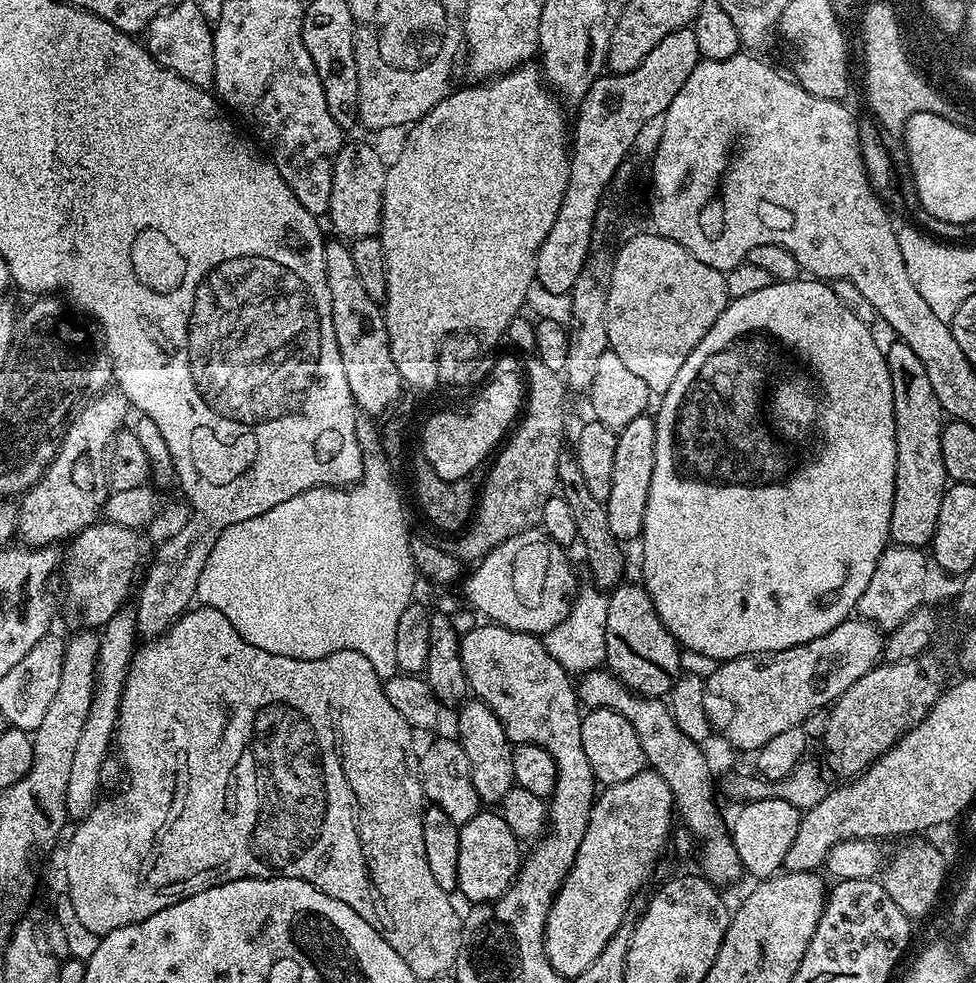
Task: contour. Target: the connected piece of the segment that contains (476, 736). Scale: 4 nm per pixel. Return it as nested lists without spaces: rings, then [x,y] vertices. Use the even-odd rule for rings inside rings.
[[[472,698],[461,704],[455,716],[455,735],[462,750],[466,750],[466,758],[470,762],[470,778],[474,778],[474,790],[478,790],[481,805],[499,805],[500,800],[506,796],[506,790],[513,788],[516,783],[512,761],[513,741],[508,739],[504,724],[498,722],[494,710],[490,710],[490,706],[480,700]]]

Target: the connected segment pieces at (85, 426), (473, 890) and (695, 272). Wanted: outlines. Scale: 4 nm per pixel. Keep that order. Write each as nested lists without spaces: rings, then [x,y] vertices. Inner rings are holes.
[[[105,390],[101,392],[100,395],[93,398],[85,408],[80,409],[80,411],[76,413],[76,417],[69,423],[67,430],[64,431],[64,440],[60,443],[60,448],[56,452],[56,457],[52,459],[50,466],[44,471],[40,481],[38,481],[29,492],[23,493],[22,499],[19,501],[21,504],[18,504],[18,513],[16,516],[16,536],[21,545],[30,548],[47,548],[49,546],[56,546],[59,545],[59,540],[64,540],[63,542],[71,541],[72,537],[78,535],[82,529],[90,527],[90,525],[97,523],[97,521],[101,519],[102,509],[107,505],[108,497],[110,495],[106,461],[109,459],[112,442],[116,439],[117,432],[125,427],[124,419],[127,418],[128,412],[130,413],[129,402],[119,390]]]
[[[482,810],[470,818],[470,822],[459,825],[458,838],[458,882],[459,895],[469,900],[469,905],[491,904],[516,880],[520,873],[522,844],[516,839],[514,830],[506,826],[499,811]]]
[[[647,231],[640,232],[637,236],[630,237],[629,240],[627,237],[621,243],[620,249],[616,251],[614,274],[610,274],[610,294],[606,298],[606,334],[608,335],[609,349],[614,354],[618,354],[618,359],[637,378],[642,378],[642,382],[646,382],[649,393],[653,397],[659,398],[663,396],[666,390],[670,390],[670,382],[674,382],[678,370],[682,370],[682,362],[686,362],[686,358],[690,358],[694,346],[698,346],[698,342],[702,342],[702,338],[706,338],[706,334],[710,334],[710,326],[714,326],[714,322],[718,322],[718,318],[726,310],[726,306],[730,302],[730,297],[724,281],[725,273],[706,266],[706,262],[698,262],[698,258],[694,258],[694,254],[690,254],[690,250],[678,246],[678,242],[674,242],[665,236],[658,236],[655,231]]]

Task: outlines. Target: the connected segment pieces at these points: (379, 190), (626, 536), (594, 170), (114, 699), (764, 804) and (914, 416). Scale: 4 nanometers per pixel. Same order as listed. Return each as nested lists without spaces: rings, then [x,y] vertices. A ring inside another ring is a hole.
[[[348,142],[340,149],[332,167],[330,206],[326,217],[327,223],[332,223],[333,230],[340,235],[337,237],[351,242],[379,233],[382,222],[385,171],[386,160],[383,160],[368,144]]]
[[[645,414],[634,418],[634,422],[616,433],[618,447],[614,449],[614,475],[607,502],[610,530],[621,542],[639,541],[644,530],[646,500],[650,498],[650,476],[654,474],[654,442],[656,421]]]
[[[691,27],[678,30],[650,54],[638,66],[638,70],[623,74],[604,74],[590,86],[590,90],[579,101],[580,113],[574,120],[574,166],[568,170],[568,185],[558,218],[550,226],[550,234],[542,242],[536,259],[535,283],[546,286],[554,294],[571,293],[582,262],[590,250],[590,230],[594,230],[594,214],[605,199],[610,188],[610,178],[629,159],[628,151],[636,144],[640,131],[652,119],[663,117],[664,111],[674,102],[674,94],[686,86],[686,78],[694,74],[702,57],[698,50],[698,38]]]
[[[125,606],[116,611],[115,615],[102,626],[99,638],[95,694],[91,699],[90,713],[86,716],[81,739],[77,743],[77,749],[74,750],[74,761],[70,766],[70,779],[67,783],[66,808],[69,817],[74,820],[81,820],[88,816],[98,800],[96,794],[102,778],[103,763],[114,742],[117,718],[120,714],[121,694],[124,692],[128,667],[132,663],[138,642],[135,609]]]
[[[777,796],[750,800],[741,803],[739,807],[740,813],[730,820],[730,835],[738,850],[741,866],[748,876],[756,876],[757,881],[767,880],[784,867],[786,854],[790,854],[790,846],[794,846],[794,837],[798,835],[801,809]]]
[[[903,342],[887,345],[886,355],[890,382],[894,390],[894,426],[896,427],[896,477],[894,506],[890,514],[891,543],[906,548],[923,549],[931,545],[938,526],[938,510],[942,510],[944,489],[950,481],[942,462],[942,430],[946,413],[930,387],[926,366],[918,354]]]

